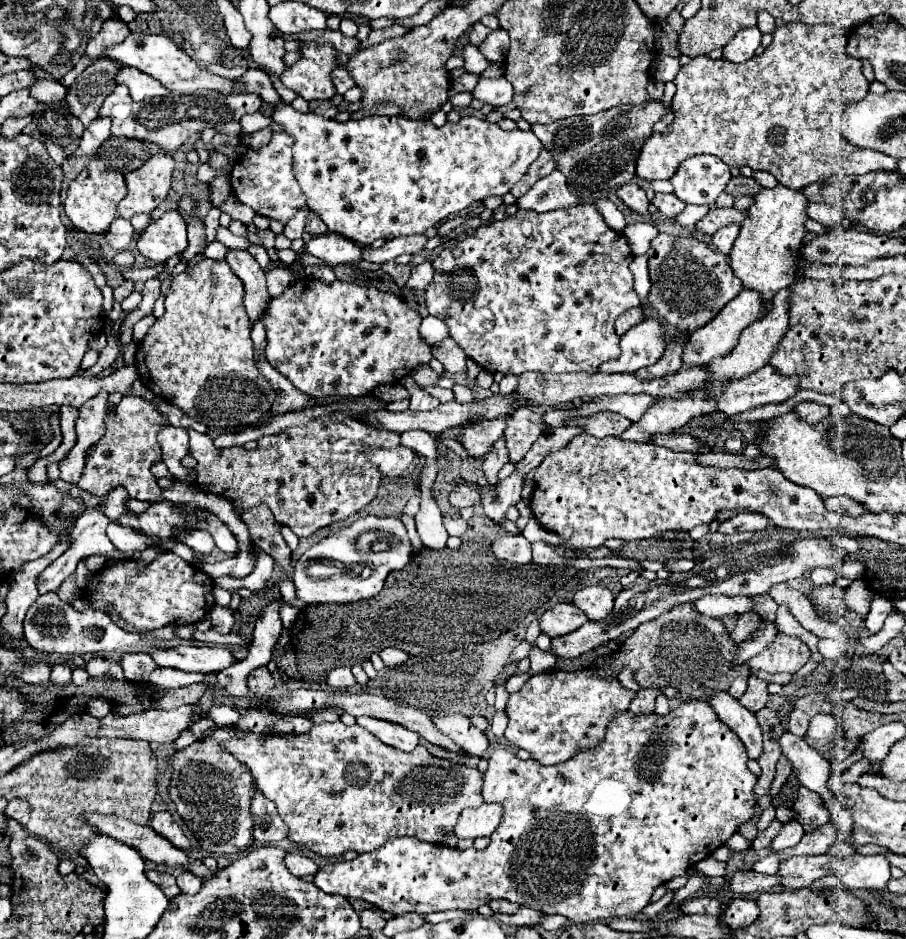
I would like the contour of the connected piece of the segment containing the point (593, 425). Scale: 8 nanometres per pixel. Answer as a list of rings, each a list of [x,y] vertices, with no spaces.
[[[598,412],[594,416],[576,416],[572,420],[566,420],[566,428],[580,428],[584,434],[606,438],[606,436],[620,436],[632,422],[624,418],[622,414],[614,412]]]

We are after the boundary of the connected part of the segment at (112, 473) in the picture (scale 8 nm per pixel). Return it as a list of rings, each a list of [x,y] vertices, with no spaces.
[[[124,396],[116,406],[116,416],[106,416],[106,434],[94,446],[92,456],[86,460],[78,486],[96,496],[110,492],[114,486],[124,486],[130,498],[162,502],[162,488],[154,480],[150,468],[162,458],[162,450],[156,440],[158,426],[166,424],[166,418],[150,406],[148,400],[136,396]]]

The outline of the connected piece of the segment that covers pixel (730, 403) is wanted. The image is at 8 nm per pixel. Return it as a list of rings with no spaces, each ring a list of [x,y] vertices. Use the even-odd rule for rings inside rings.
[[[768,364],[748,378],[730,382],[730,386],[716,396],[718,410],[726,416],[734,416],[762,404],[784,402],[800,390],[802,378],[804,376],[782,376]]]

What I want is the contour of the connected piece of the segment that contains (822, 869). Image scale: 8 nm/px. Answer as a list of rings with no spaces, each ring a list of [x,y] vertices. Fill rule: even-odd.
[[[822,854],[822,856],[792,856],[790,860],[780,864],[778,874],[782,876],[782,886],[790,890],[808,888],[816,878],[822,878],[828,874],[828,862],[832,862],[834,856]]]

